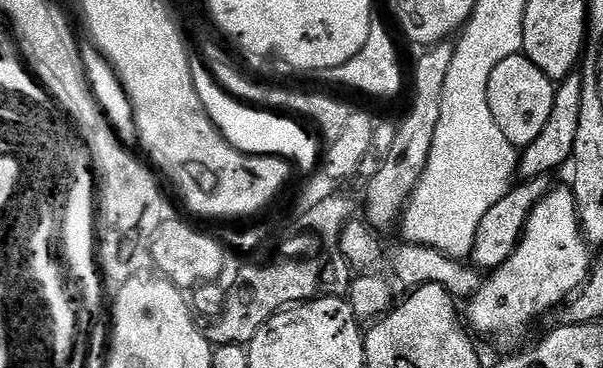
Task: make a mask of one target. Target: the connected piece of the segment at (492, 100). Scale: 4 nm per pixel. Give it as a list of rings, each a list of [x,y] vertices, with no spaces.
[[[518,55],[503,59],[503,63],[491,71],[491,83],[487,83],[487,103],[491,107],[491,115],[495,115],[495,123],[499,123],[499,131],[503,131],[513,145],[524,147],[535,143],[535,139],[539,139],[539,131],[547,127],[547,119],[551,119],[553,110],[554,92],[555,82],[543,75],[531,59]]]

